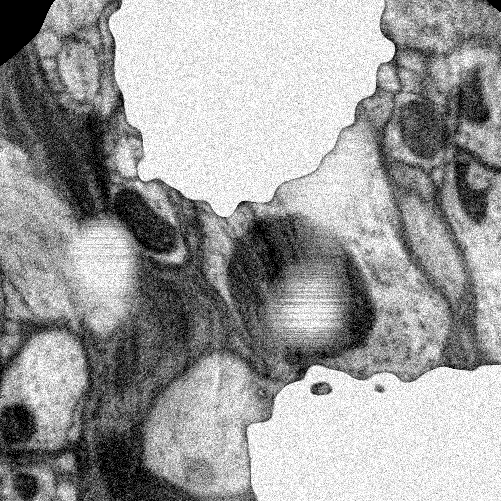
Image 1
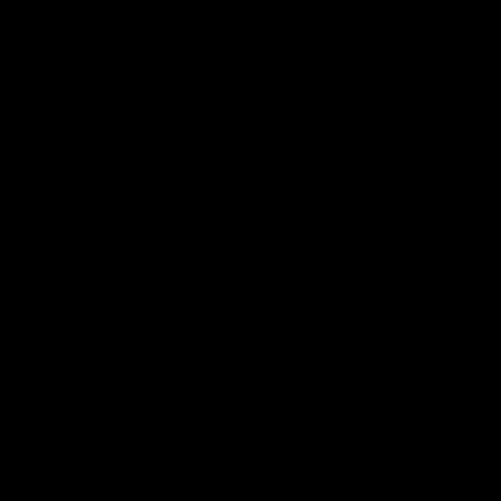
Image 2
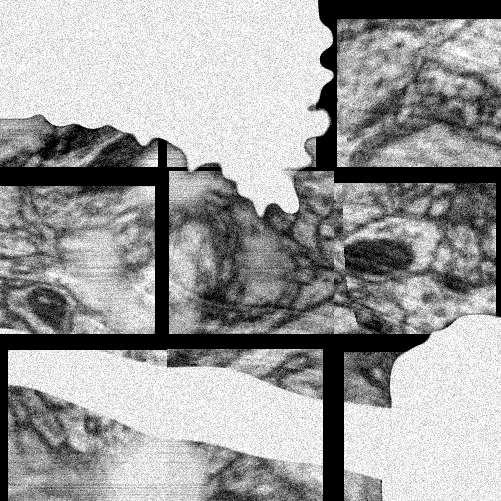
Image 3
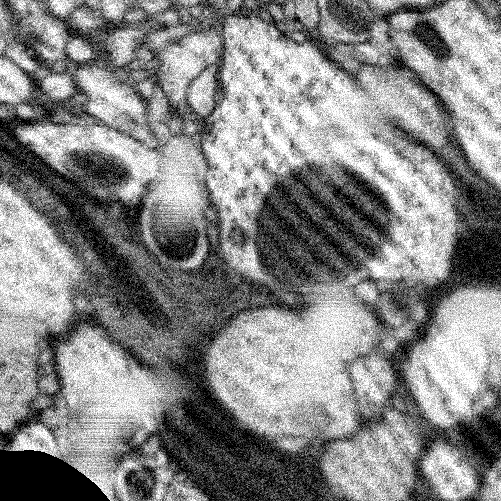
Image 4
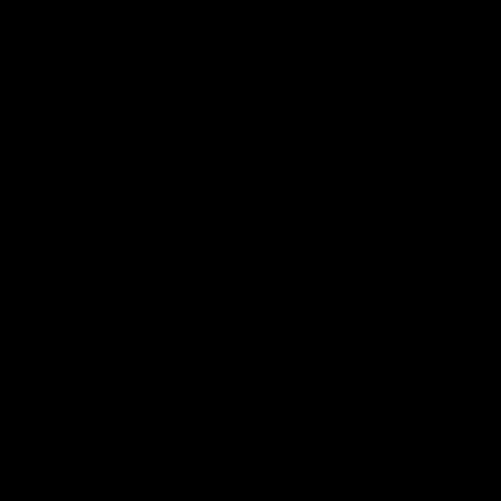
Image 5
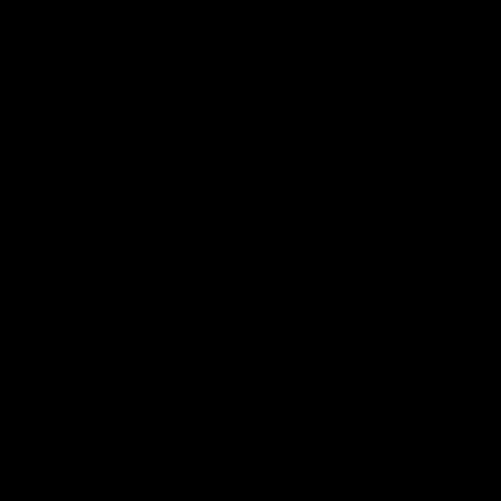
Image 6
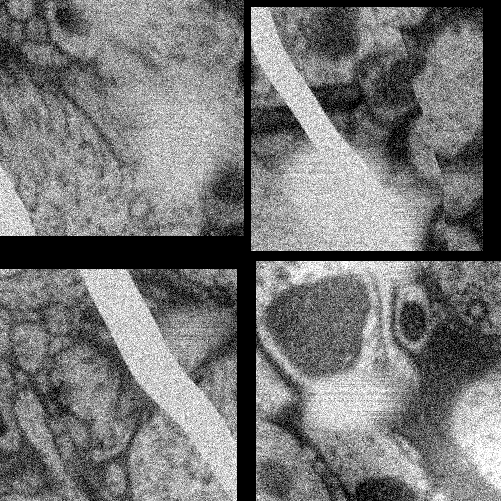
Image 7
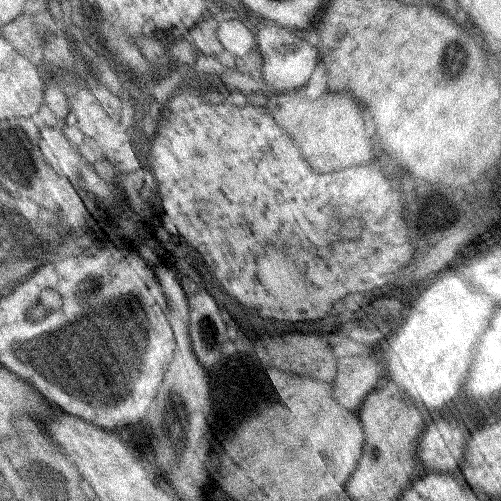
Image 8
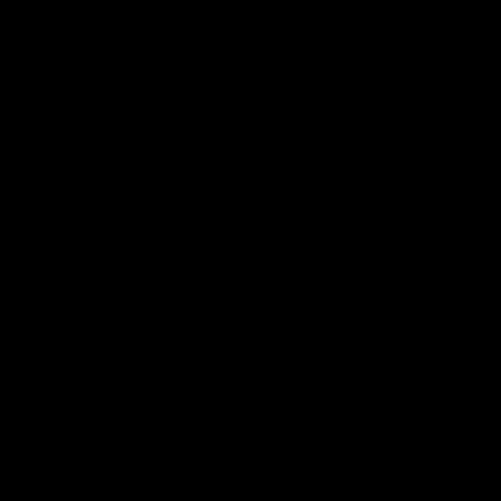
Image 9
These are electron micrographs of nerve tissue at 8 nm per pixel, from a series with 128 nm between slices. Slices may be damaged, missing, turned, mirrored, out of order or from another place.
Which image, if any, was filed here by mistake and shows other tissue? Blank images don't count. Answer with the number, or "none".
3

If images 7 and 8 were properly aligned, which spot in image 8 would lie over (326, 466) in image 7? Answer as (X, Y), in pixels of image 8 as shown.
(96, 491)

